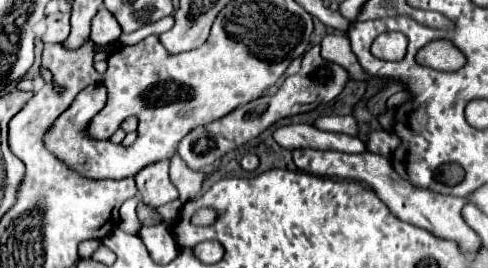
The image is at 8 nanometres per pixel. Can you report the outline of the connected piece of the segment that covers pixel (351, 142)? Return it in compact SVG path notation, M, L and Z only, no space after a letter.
M293 125L289 135L275 135L275 141L285 149L335 149L345 153L359 153L365 151L365 143L357 137L339 135L339 133L325 133L313 125Z

